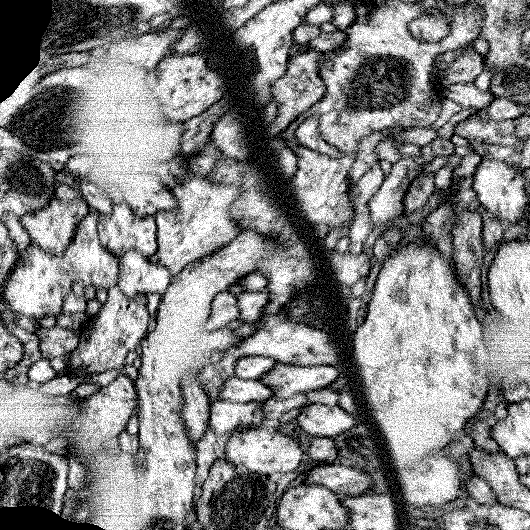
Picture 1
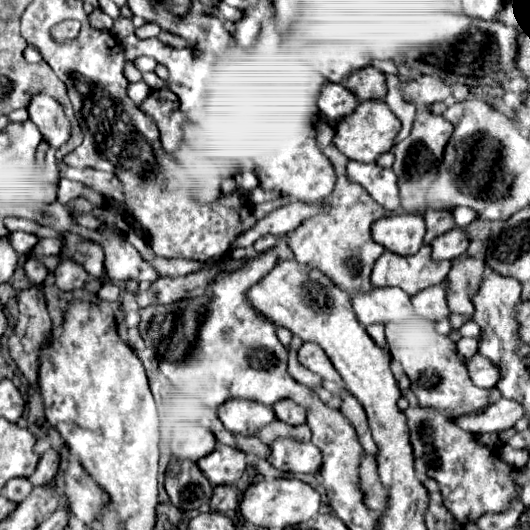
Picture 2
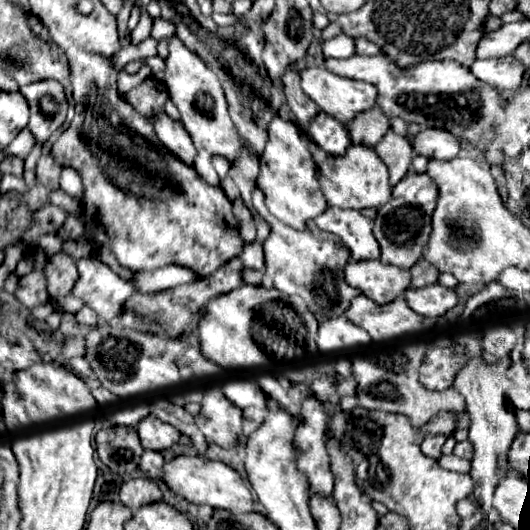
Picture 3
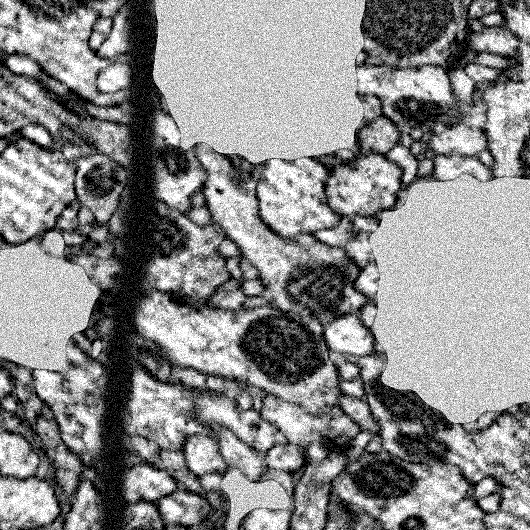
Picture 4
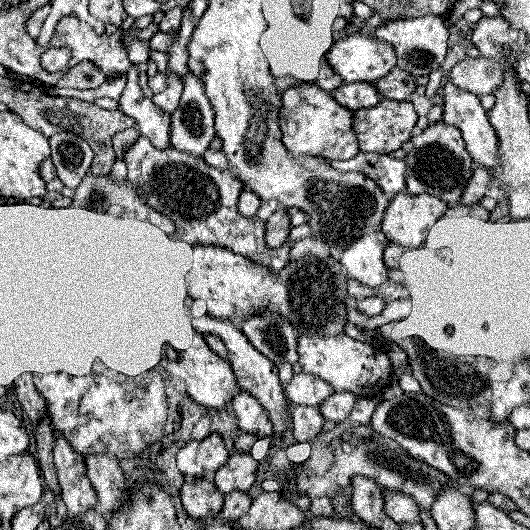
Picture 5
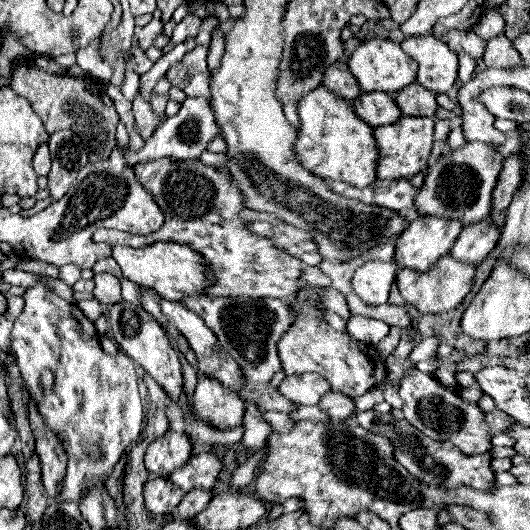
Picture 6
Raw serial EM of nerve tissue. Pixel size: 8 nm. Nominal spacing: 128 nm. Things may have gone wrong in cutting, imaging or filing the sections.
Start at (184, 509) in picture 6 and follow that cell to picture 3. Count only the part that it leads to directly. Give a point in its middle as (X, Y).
(152, 462)

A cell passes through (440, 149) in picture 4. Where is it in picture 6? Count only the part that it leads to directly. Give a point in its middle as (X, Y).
(510, 104)

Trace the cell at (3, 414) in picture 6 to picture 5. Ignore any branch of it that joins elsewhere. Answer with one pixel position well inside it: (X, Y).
(11, 437)

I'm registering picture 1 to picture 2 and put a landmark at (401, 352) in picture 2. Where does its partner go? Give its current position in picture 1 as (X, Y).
(133, 313)

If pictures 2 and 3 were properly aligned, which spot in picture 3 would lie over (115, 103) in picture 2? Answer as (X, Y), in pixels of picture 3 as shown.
(109, 88)

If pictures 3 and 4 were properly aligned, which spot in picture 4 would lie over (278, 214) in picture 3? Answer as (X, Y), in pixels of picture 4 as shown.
(272, 236)

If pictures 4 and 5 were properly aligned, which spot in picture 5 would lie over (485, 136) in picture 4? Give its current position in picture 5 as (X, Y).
(485, 74)

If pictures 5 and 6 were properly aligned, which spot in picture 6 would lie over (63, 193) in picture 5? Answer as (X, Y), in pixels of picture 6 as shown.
(53, 194)

